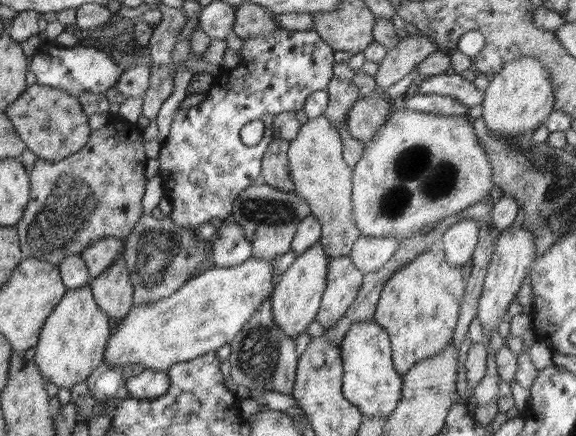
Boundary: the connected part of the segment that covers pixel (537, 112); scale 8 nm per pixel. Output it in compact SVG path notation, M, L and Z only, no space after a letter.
M530 56L512 60L494 75L484 91L482 117L493 136L519 136L534 132L554 110L555 97L550 74Z

